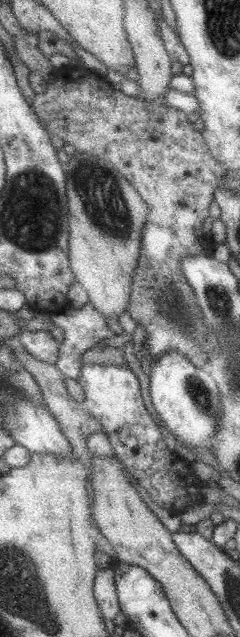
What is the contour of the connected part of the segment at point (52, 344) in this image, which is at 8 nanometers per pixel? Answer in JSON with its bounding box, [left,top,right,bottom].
[17,327,60,364]

